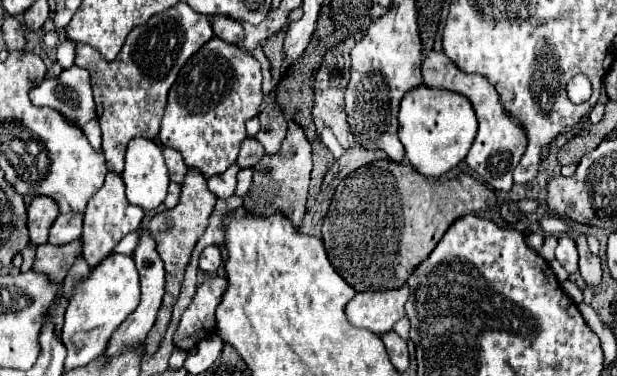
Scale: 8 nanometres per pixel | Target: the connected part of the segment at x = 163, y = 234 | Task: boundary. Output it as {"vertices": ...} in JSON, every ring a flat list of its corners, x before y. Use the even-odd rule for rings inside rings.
{"vertices":[[191,170,185,176,185,182,181,186,179,204,173,210,165,210,159,216,153,216,151,222,149,222,149,234,153,236,153,240,157,244,157,252,159,252,159,256,163,260,163,266,165,266,167,282,165,282,165,296,163,296,163,304,161,304,159,314,157,314,157,322,155,322,155,326,151,328,151,332,147,336,147,348,145,348,147,356,153,356,157,352,157,348,159,348,163,336,165,336,165,330,167,330,167,326,171,322,173,306,177,302,177,296,179,296,179,290,181,290,181,284,183,284,185,268,187,268,187,264,191,260,191,252,193,252,197,240,201,238,201,234,209,226,209,216,213,212,215,202,217,202,217,198,209,192,205,176,201,172,197,172,197,170]]}

